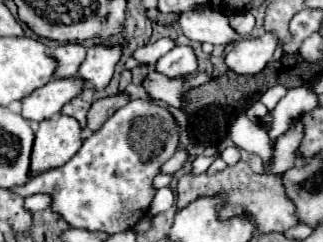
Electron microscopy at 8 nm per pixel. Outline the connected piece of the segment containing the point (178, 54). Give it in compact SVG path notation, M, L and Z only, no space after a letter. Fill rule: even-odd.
M175 46L171 52L161 56L157 62L171 62L171 78L197 72L197 60L189 46Z

